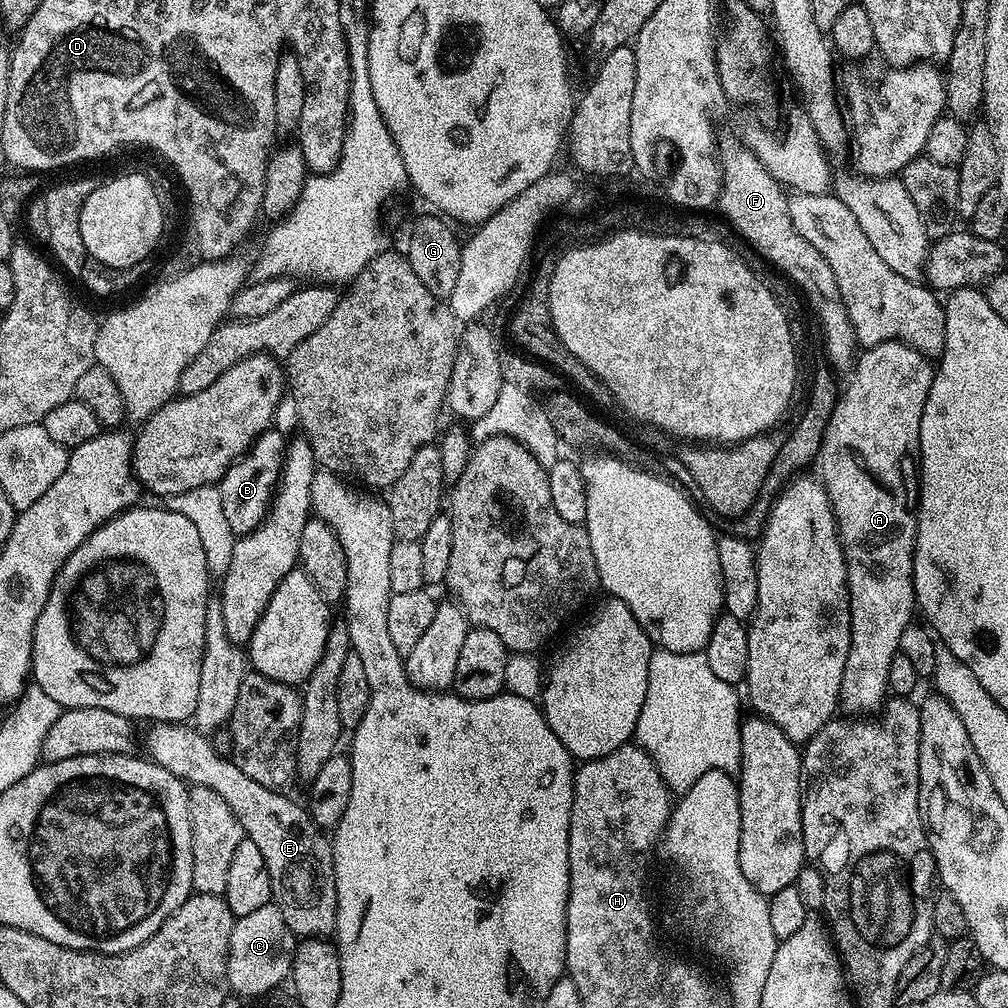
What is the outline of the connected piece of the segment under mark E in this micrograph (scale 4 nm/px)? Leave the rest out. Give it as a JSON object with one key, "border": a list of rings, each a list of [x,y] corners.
{"border":[[[156,722],[144,736],[144,748],[147,759],[153,764],[170,770],[185,785],[214,790],[226,806],[238,818],[245,837],[258,846],[262,858],[266,861],[266,874],[270,874],[270,886],[272,887],[271,903],[276,904],[282,910],[282,918],[286,918],[286,926],[298,938],[328,938],[336,930],[336,911],[338,910],[338,898],[334,886],[334,862],[332,861],[332,845],[329,837],[315,824],[303,803],[295,804],[291,795],[274,790],[266,790],[266,786],[254,782],[247,774],[242,774],[238,766],[226,756],[219,756],[214,750],[211,739],[205,733],[196,731],[195,727],[187,723],[165,724]]]}

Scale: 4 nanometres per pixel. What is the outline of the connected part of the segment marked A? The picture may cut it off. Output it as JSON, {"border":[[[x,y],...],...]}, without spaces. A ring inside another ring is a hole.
{"border":[[[900,340],[882,342],[873,348],[863,349],[859,353],[858,359],[851,369],[852,377],[848,380],[848,389],[839,393],[834,414],[830,414],[830,422],[826,426],[824,441],[820,447],[818,465],[820,464],[819,475],[822,477],[824,489],[828,491],[830,506],[834,510],[836,519],[836,529],[840,535],[840,544],[844,548],[844,561],[848,571],[848,593],[850,594],[850,654],[846,658],[846,670],[842,670],[842,690],[840,691],[839,707],[845,708],[847,715],[852,718],[868,718],[873,714],[879,713],[886,703],[889,695],[888,679],[890,678],[890,662],[894,654],[900,651],[900,639],[902,630],[906,630],[908,625],[913,623],[914,613],[917,611],[916,595],[912,585],[912,571],[914,570],[914,550],[916,549],[916,516],[908,509],[908,488],[904,485],[904,463],[908,460],[908,455],[915,453],[920,447],[920,419],[922,410],[926,406],[926,398],[930,394],[932,385],[932,373],[934,364],[929,357],[922,355],[917,348],[912,348],[909,344],[904,344]]]}

